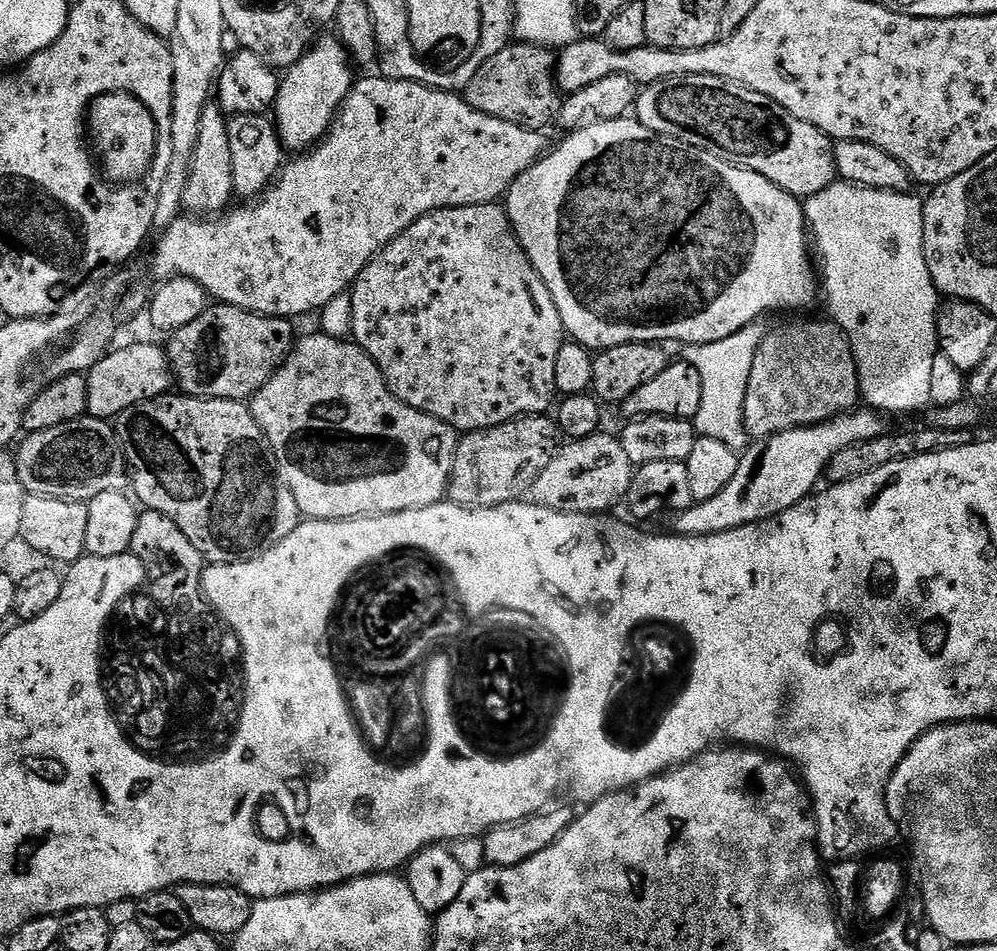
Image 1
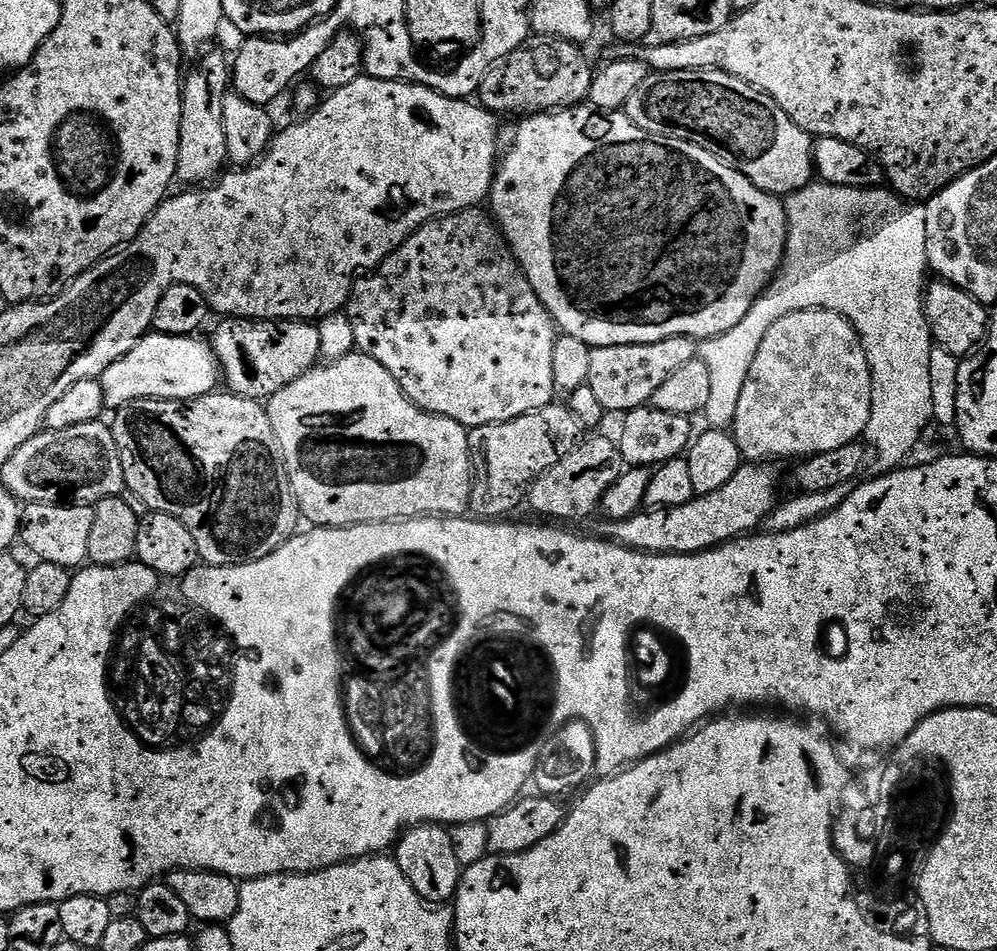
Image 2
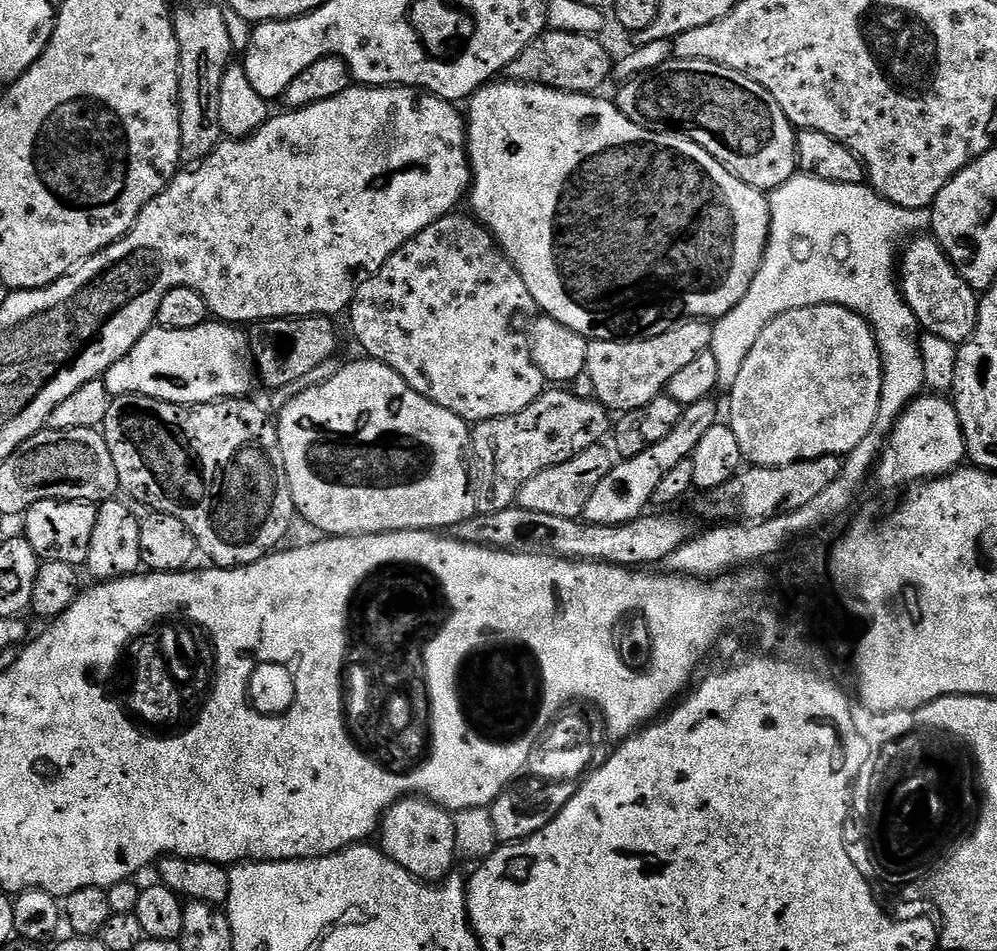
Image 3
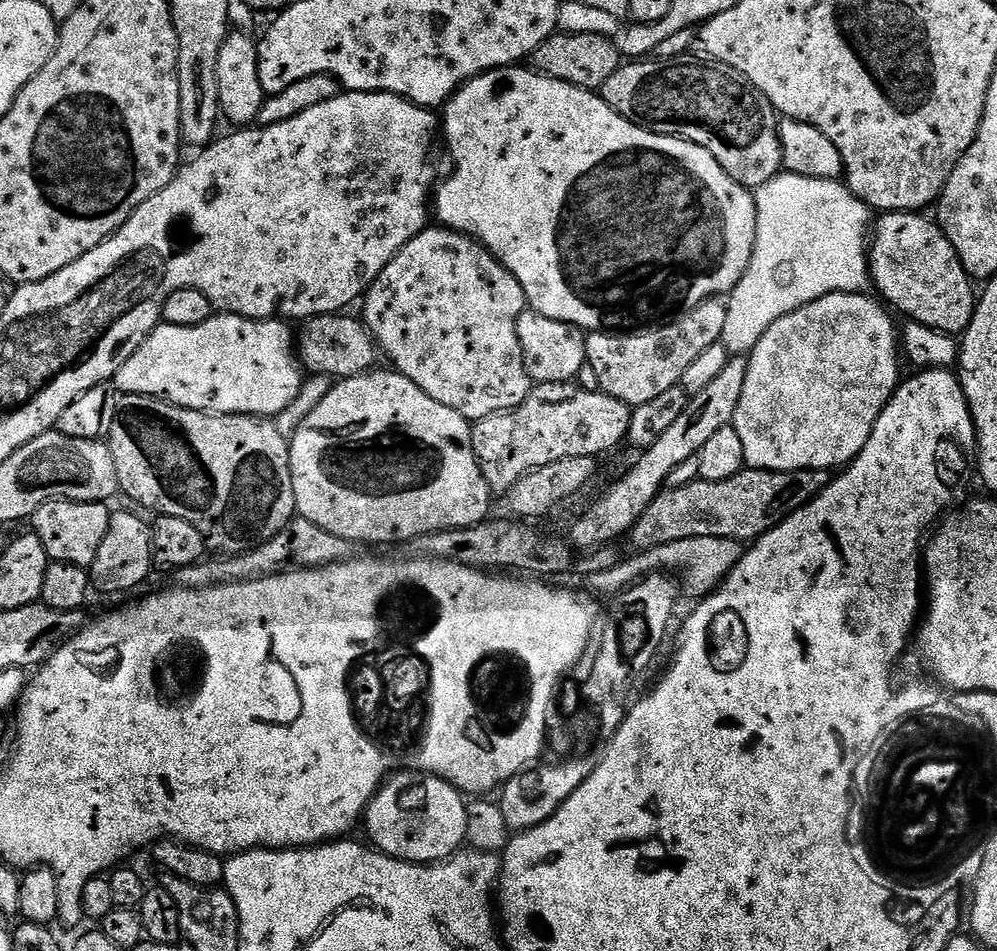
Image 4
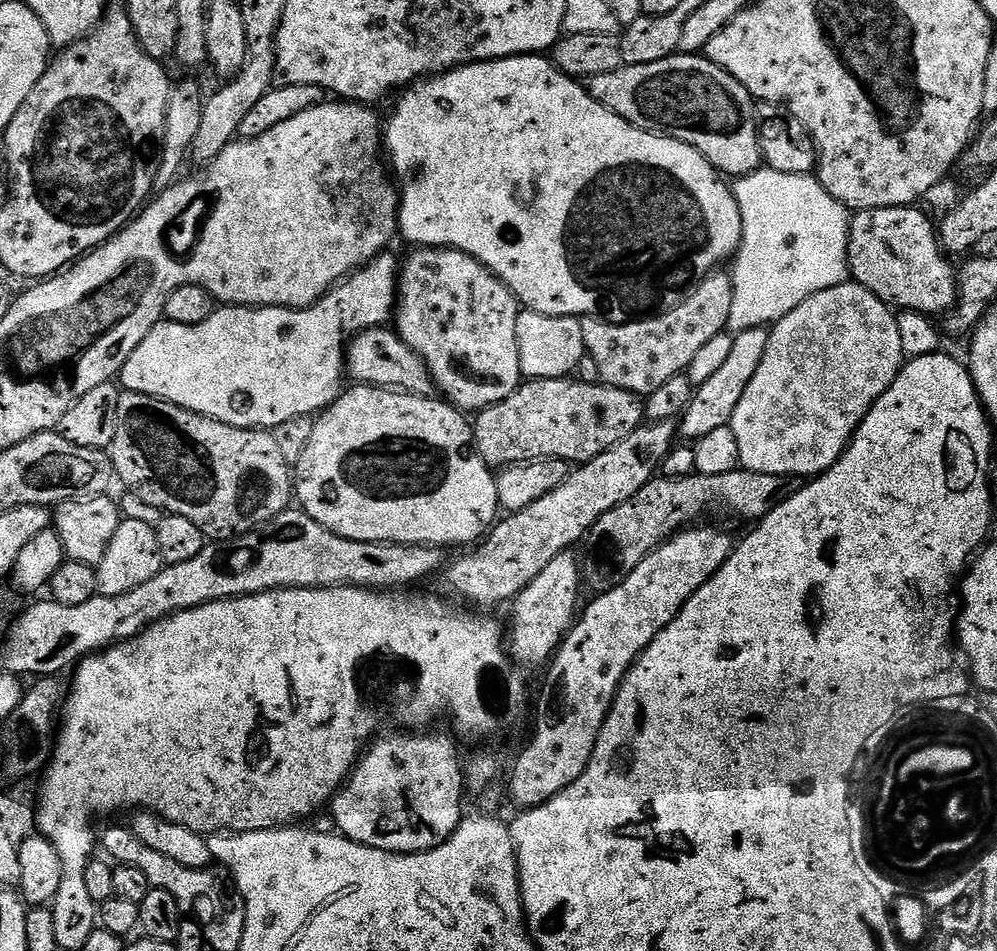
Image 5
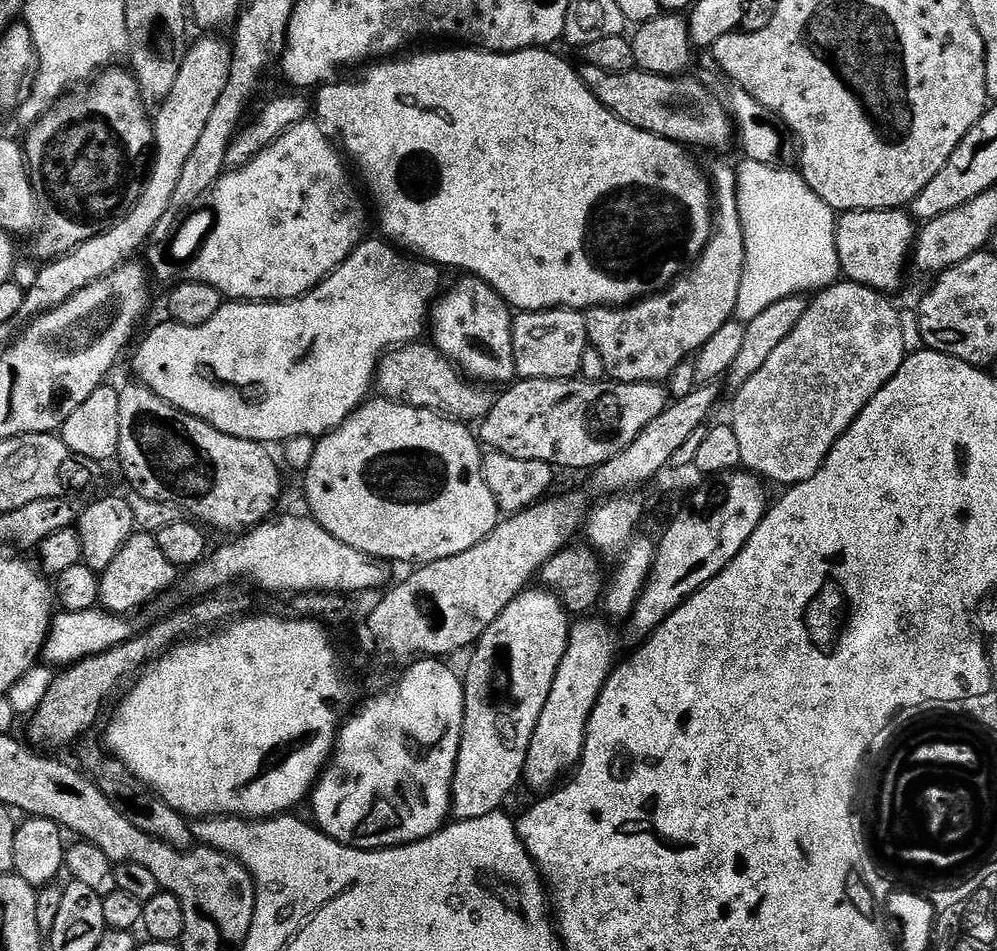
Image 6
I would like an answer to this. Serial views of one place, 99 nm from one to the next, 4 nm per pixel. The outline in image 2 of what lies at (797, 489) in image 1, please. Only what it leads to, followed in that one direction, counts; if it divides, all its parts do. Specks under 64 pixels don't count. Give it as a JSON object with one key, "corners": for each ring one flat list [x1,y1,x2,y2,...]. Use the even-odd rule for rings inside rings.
{"corners":[[744,462,739,470,714,494,693,496,690,502,673,508,650,508,635,512,625,520,604,522,599,535,635,552,656,552,660,556,670,554,694,554,705,552,718,544,727,544,745,534,752,534,776,508,776,491,780,488,780,476,768,462]]}

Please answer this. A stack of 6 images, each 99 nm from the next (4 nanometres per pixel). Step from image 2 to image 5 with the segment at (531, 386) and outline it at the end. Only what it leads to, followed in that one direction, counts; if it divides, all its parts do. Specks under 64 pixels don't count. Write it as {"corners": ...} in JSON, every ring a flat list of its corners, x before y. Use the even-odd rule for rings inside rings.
{"corners":[[417,247,413,252,416,253,405,264,403,261,398,272,398,299,394,309,395,332,402,338,402,342,406,342,406,346,410,346,410,350,414,350,414,354,418,354,426,362,432,375,433,385,438,389,439,395,452,407,460,409,465,414,475,414,510,398,510,394,514,394,514,390,522,383,518,362,518,338,516,337,516,323,522,311,520,301,480,260,467,256,466,253,459,252,456,248]]}

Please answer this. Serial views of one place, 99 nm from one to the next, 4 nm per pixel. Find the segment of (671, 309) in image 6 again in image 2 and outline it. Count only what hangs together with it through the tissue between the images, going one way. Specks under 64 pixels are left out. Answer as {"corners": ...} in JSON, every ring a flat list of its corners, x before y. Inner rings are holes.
{"corners":[[690,336,662,338,662,342,650,342,649,344,593,348,590,354,590,378,587,384,590,386,590,390,594,390,594,395,598,398,598,402,604,408,605,413,623,414,635,408,645,407,651,401,654,390,658,390,658,386,662,386,662,382,666,382,666,378,678,374,678,370,682,370,682,366,686,366,686,362,697,359,697,356,697,341]]}

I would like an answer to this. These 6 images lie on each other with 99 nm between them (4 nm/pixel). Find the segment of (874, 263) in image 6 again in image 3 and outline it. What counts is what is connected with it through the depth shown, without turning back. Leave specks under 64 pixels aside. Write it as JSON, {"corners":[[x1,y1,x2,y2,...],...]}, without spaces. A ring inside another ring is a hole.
{"corners":[[928,234,917,235,903,249,898,260,898,279,900,281,900,293,903,294,904,301,910,306,910,310,914,310,916,321,920,323,920,327,925,333,937,335,938,338,944,338,957,346,965,344,972,338,974,330,978,326,981,297,961,278,958,270,952,265,950,258,935,238]]}

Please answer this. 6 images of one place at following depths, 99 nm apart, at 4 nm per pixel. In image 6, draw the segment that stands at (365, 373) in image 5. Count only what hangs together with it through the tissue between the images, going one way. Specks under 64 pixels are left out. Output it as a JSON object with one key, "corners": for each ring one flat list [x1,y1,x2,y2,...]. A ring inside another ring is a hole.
{"corners":[[428,342,401,344,391,352,385,352,376,368,374,388,383,399,392,400,395,404,430,410,464,422,483,420,486,414,490,414,497,398,497,393,491,387,469,382,456,365]]}

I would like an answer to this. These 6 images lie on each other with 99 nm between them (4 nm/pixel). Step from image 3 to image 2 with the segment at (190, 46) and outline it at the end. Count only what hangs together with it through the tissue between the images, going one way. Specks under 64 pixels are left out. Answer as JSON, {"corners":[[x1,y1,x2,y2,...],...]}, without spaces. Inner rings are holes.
{"corners":[[208,50,199,57,196,69,183,81,182,134,178,142,176,180,184,186,204,186,215,181,229,163,226,126,223,125,224,100,230,91,230,60,220,52]]}

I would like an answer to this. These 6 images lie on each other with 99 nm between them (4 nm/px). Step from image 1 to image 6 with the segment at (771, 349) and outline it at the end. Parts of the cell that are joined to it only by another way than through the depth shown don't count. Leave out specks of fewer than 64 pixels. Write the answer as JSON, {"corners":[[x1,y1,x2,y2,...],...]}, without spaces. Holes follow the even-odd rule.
{"corners":[[851,282,830,284,811,297,802,322,775,348,762,370,735,393,730,423,742,450,741,465,747,471,783,486,801,484,818,474,836,440,904,365,899,311,888,300,891,299,887,295]]}

